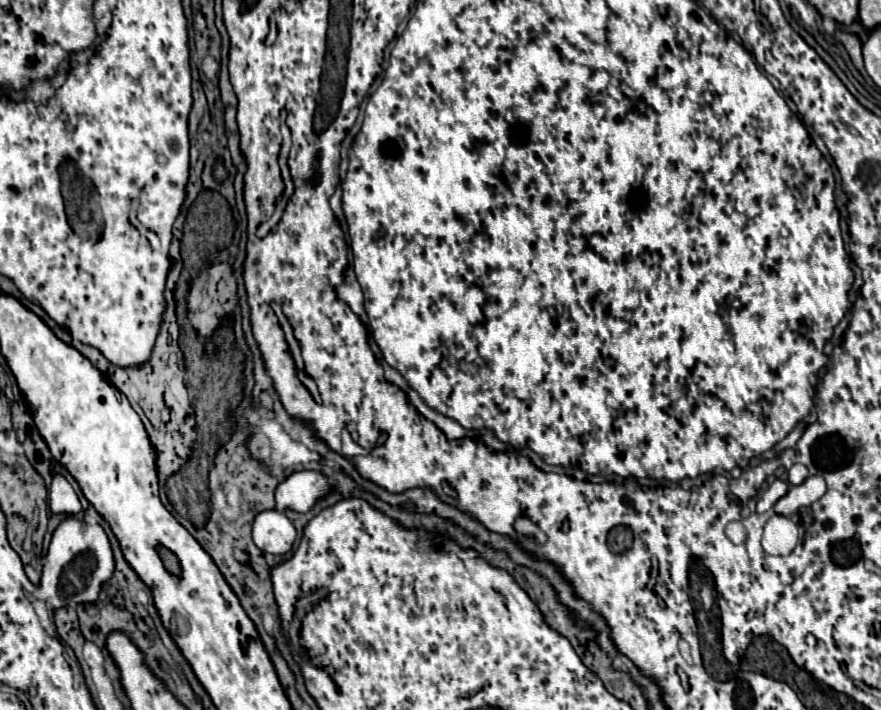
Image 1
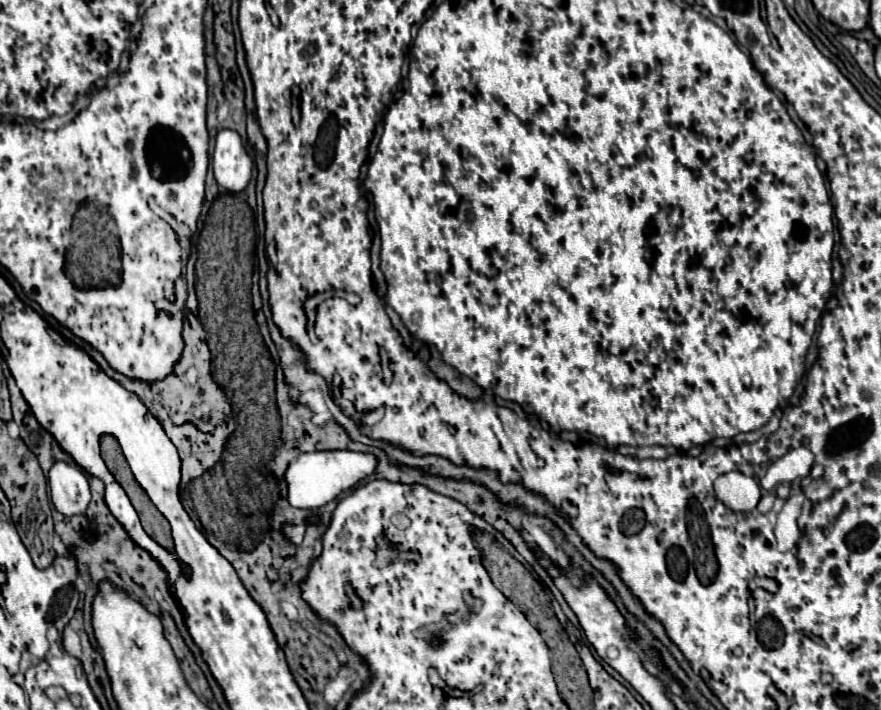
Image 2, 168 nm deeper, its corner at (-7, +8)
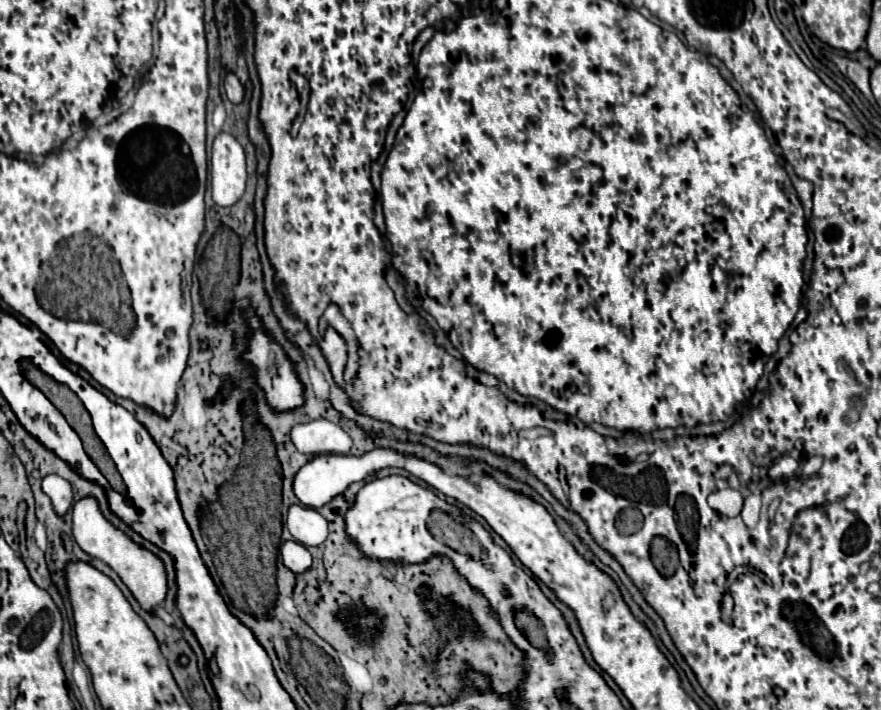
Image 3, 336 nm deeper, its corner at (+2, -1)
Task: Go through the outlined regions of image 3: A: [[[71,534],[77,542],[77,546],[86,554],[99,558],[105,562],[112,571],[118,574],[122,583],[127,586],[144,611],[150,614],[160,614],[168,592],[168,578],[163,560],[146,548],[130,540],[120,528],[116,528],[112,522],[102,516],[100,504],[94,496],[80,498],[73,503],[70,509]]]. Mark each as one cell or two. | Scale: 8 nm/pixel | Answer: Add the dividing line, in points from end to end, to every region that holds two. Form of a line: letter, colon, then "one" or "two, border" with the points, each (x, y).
A: one

